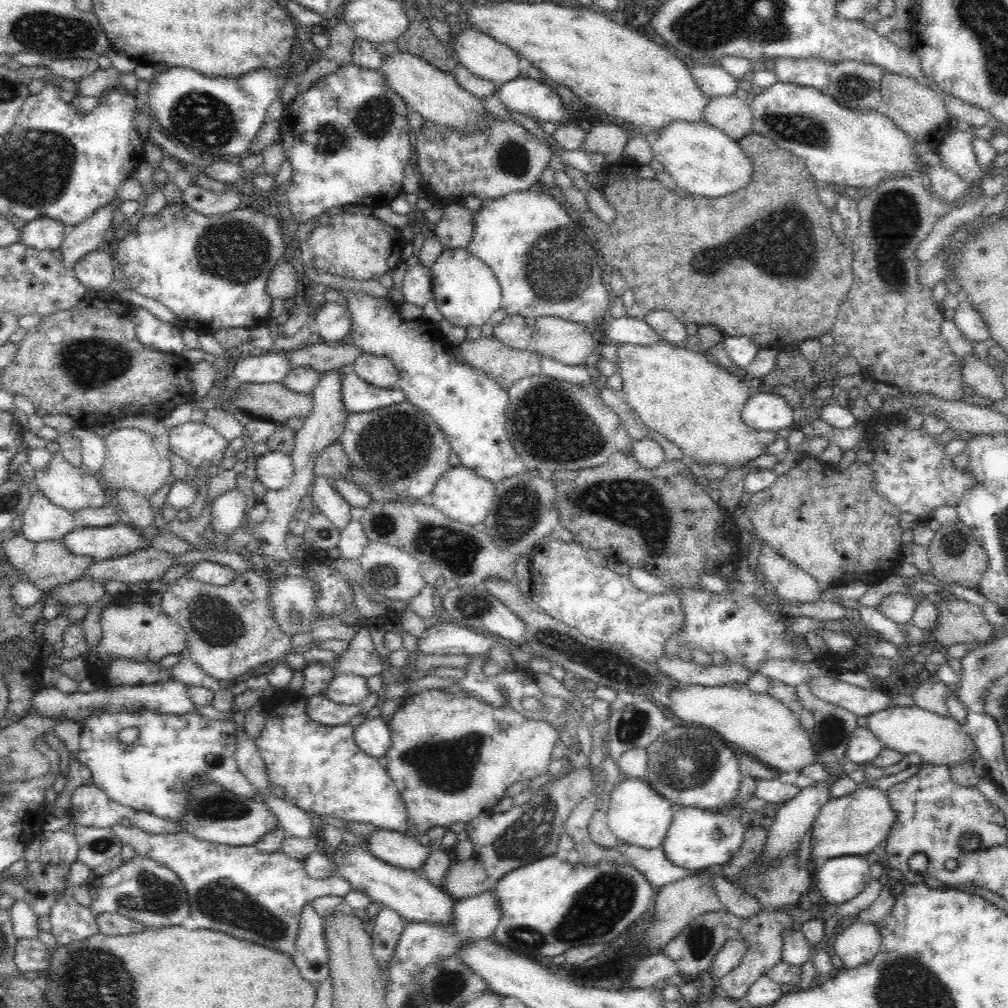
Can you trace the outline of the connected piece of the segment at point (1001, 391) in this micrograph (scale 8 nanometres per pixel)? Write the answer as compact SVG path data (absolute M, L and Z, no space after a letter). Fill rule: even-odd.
M969 355L961 364L963 382L968 384L975 392L985 400L1004 400L1006 387L998 375L997 369L992 369L983 360Z

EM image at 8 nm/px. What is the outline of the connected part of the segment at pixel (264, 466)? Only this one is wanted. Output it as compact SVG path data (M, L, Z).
M271 451L251 460L251 462L254 463L251 471L258 475L258 480L263 483L267 490L288 488L292 478L294 478L294 464L288 454Z

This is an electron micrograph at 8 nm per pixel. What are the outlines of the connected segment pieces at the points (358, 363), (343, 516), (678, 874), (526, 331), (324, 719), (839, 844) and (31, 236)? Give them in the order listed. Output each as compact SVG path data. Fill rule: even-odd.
M360 353L350 369L369 385L384 389L399 386L399 372L394 363L384 356Z
M316 476L310 487L311 503L322 512L338 531L344 530L351 522L351 507L331 486L328 477Z
M618 842L618 846L616 847L620 847L624 852L623 856L631 860L630 864L634 868L637 868L651 882L655 889L680 880L680 878L696 876L696 874L703 872L691 871L670 863L666 859L661 846L647 849Z
M507 315L493 326L493 336L506 346L516 350L531 349L533 330L526 325L526 319L520 315Z
M378 693L366 696L358 704L338 704L324 695L314 694L304 706L307 716L317 724L326 727L347 726L349 720L360 714L366 715L378 702Z
M862 786L852 794L830 798L821 806L818 816L809 829L811 833L810 866L812 862L814 862L812 867L816 867L819 863L831 858L850 854L863 856L868 852L876 851L878 844L888 837L894 818L896 815L890 807L888 795L874 786Z
M49 218L30 219L18 234L18 242L34 250L54 251L62 245L68 228Z

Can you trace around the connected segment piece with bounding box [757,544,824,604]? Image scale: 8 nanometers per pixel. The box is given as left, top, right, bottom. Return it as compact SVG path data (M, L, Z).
M766 544L757 558L757 570L776 588L772 601L778 604L791 600L801 604L822 600L824 585Z

